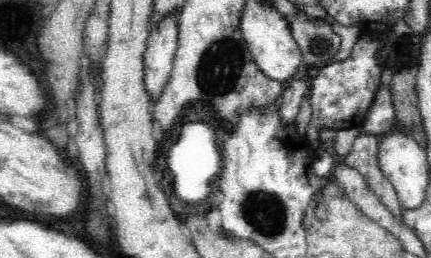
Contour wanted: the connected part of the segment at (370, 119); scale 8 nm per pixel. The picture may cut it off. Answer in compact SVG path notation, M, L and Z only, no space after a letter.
M390 84L377 86L375 99L359 131L382 136L394 129L395 109L390 90Z

